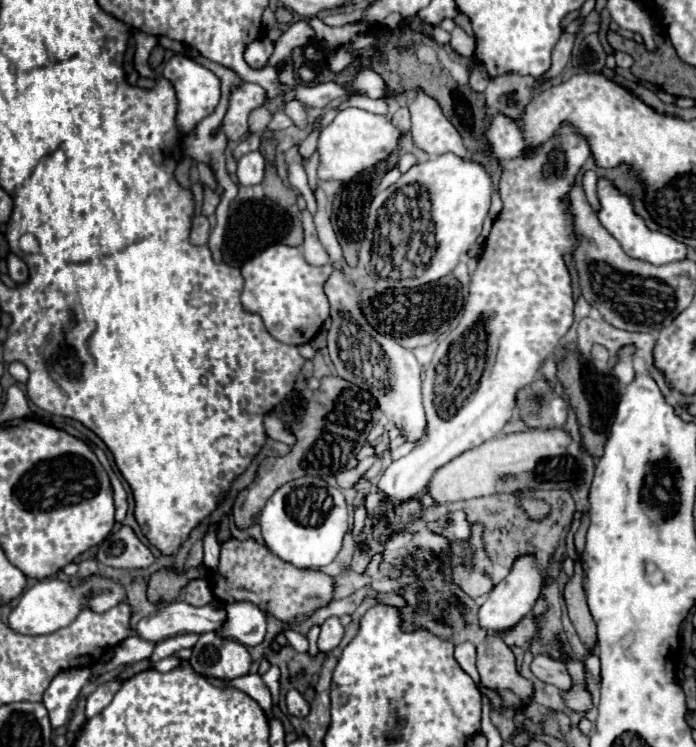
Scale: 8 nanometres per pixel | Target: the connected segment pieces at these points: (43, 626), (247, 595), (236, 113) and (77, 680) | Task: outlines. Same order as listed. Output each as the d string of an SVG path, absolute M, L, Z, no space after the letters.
M52 576L46 580L38 580L30 588L26 588L26 592L20 596L18 606L8 616L8 626L14 632L26 634L26 636L52 634L52 632L68 626L84 606L92 608L94 612L106 612L108 608L116 606L122 600L126 600L126 592L112 578L88 576L86 584L80 584L74 588L74 586L70 586L70 582L66 582L58 576Z
M230 538L220 546L220 562L216 576L208 576L212 594L222 604L252 602L266 614L282 622L298 622L310 616L316 608L326 606L332 600L332 578L320 570L302 570L284 564L278 556L258 544L254 538L236 540Z
M242 82L234 86L230 92L228 112L220 124L220 132L228 136L228 140L242 140L248 136L248 116L252 110L266 104L266 90L260 84Z
M72 668L68 672L60 672L56 680L52 680L48 692L44 692L44 706L50 712L52 728L64 726L70 716L70 706L78 698L80 688L90 680L88 668Z

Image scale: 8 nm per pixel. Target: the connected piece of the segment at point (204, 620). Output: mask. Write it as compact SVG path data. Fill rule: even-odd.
M214 600L200 608L186 602L174 602L174 606L164 606L164 612L142 618L136 624L136 632L144 640L162 642L162 638L178 636L184 632L204 634L210 630L220 630L226 620L226 610Z

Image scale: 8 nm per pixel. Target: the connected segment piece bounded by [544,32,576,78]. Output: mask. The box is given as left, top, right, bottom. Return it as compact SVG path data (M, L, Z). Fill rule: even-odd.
M562 34L554 52L552 52L552 68L544 74L544 78L552 78L552 76L558 76L564 66L568 64L570 60L570 54L572 54L572 46L574 46L574 40L576 40L576 34Z

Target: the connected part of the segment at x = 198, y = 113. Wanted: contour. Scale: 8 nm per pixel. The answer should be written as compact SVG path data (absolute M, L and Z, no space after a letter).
M176 54L164 64L164 78L168 78L176 88L176 96L178 96L176 122L182 132L190 132L202 118L214 112L220 100L220 80L208 68L204 68L202 64L198 64L196 60L184 54Z

